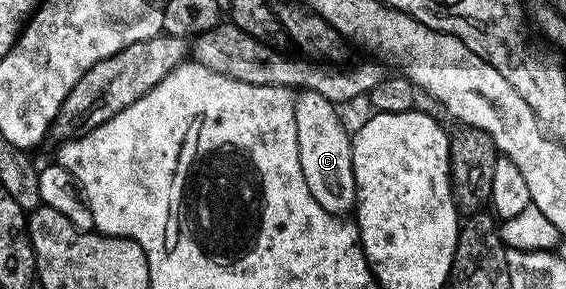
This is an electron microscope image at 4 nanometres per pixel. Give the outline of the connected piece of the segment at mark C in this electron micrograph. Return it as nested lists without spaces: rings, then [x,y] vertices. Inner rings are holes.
[[[302,92],[294,100],[294,119],[296,120],[296,136],[298,137],[298,155],[300,168],[304,172],[304,180],[308,184],[308,192],[316,196],[316,204],[324,208],[324,212],[335,216],[346,216],[355,209],[358,191],[354,189],[354,169],[352,168],[352,138],[342,127],[338,119],[335,103],[324,96]]]

